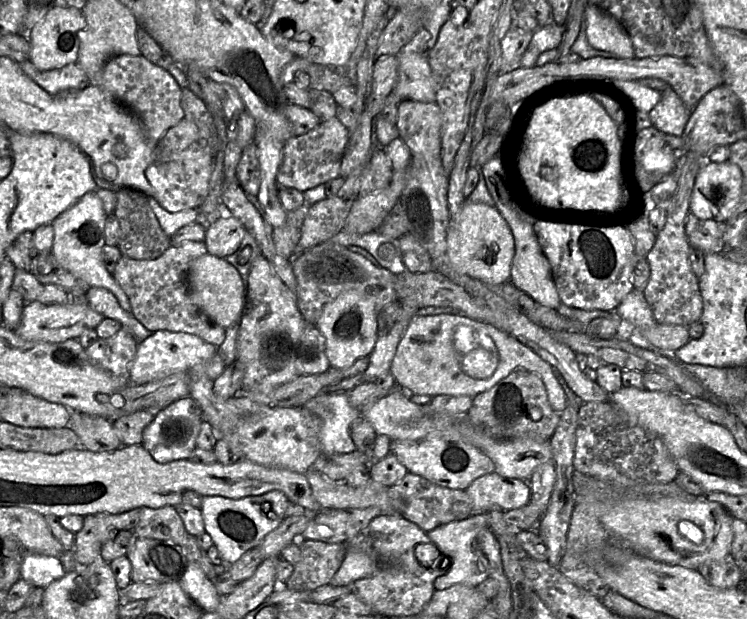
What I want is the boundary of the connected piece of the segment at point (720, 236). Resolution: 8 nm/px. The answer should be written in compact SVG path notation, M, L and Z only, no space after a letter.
M689 213L685 222L685 233L691 248L707 253L722 253L727 247L724 242L725 222L700 219Z

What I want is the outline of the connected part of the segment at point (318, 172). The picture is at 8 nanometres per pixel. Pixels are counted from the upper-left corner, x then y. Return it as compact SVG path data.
M337 118L321 121L313 130L294 135L284 146L283 159L277 176L280 188L295 188L301 192L340 176L341 163L349 142L349 129Z

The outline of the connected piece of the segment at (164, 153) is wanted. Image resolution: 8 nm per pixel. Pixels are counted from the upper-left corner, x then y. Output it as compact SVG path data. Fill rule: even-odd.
M183 118L169 128L156 144L154 157L145 175L153 188L155 200L169 212L198 209L205 200L212 174L209 143L198 127Z

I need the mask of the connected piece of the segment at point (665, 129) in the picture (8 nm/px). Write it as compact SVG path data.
M668 87L661 92L661 100L648 114L653 127L665 134L682 137L690 113L678 94Z

